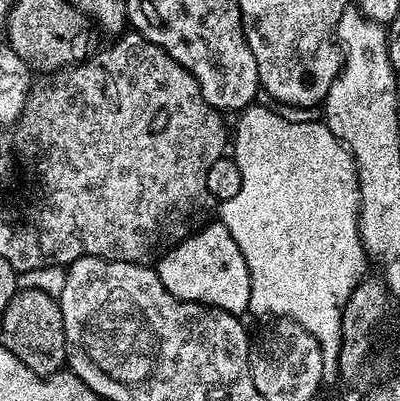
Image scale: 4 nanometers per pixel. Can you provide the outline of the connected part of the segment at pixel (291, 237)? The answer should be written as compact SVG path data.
M251 105L237 116L238 132L233 132L232 135L232 158L238 163L238 168L242 174L242 181L240 183L240 193L236 193L236 197L231 199L223 199L220 203L220 222L226 226L228 233L232 233L232 241L236 241L236 245L240 245L240 253L244 253L244 261L248 265L248 273L250 274L250 311L253 314L266 315L265 317L277 317L280 319L291 319L300 325L304 325L304 329L308 329L308 333L312 333L312 337L316 337L316 341L322 349L322 356L324 357L324 373L322 374L323 384L339 382L340 376L338 373L338 358L340 357L340 345L342 344L342 311L346 308L346 302L352 297L352 293L358 288L358 284L364 278L362 266L368 263L368 256L365 249L362 248L362 238L360 237L360 229L358 228L358 210L360 209L360 189L358 188L358 170L354 164L352 153L346 148L346 144L341 143L336 136L330 132L330 128L326 126L325 122L318 121L318 123L309 123L306 119L285 119L282 115L277 115L274 111L269 111L266 107L258 107L259 105Z

